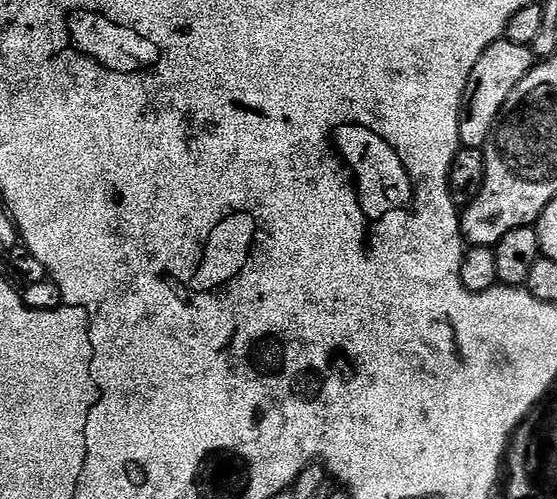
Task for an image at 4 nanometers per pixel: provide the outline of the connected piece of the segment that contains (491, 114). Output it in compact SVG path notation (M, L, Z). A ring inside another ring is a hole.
M507 40L494 43L474 64L470 80L464 89L464 99L460 109L460 144L469 150L483 150L492 134L500 113L504 110L510 92L521 82L534 65L534 57L529 47L514 44Z

